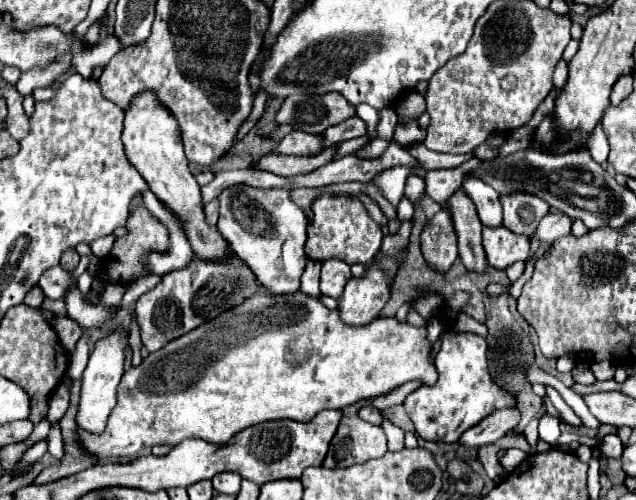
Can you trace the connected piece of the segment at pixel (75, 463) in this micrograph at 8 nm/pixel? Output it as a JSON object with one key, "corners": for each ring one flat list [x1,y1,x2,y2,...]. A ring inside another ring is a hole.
{"corners":[[80,380,72,382,72,398,70,398,70,408,64,414,64,418,60,420,60,428,62,428,62,440,64,440,64,450,66,450,66,458,60,460,60,464,56,466,48,466,44,468,38,478,34,482,38,484,46,484,64,476,70,476,74,472,84,470,86,466,92,466,98,462,96,456,92,456,88,450,82,448,82,444,78,442,78,432,76,432,76,410,78,410,78,396,80,396]]}

